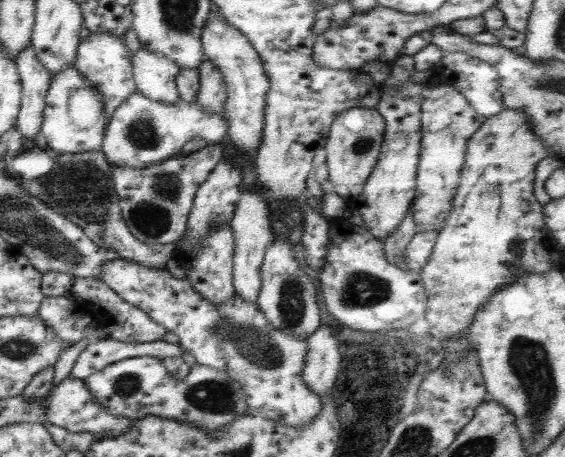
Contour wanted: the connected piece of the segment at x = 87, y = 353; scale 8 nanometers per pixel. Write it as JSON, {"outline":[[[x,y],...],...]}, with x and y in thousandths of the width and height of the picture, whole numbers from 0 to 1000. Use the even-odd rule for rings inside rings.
{"outline":[[[200,740],[163,746],[135,786],[122,821],[152,832],[152,825],[177,812],[198,794],[237,781],[271,779],[324,781],[322,759],[315,753],[296,751],[290,742],[265,751],[216,748]]]}

